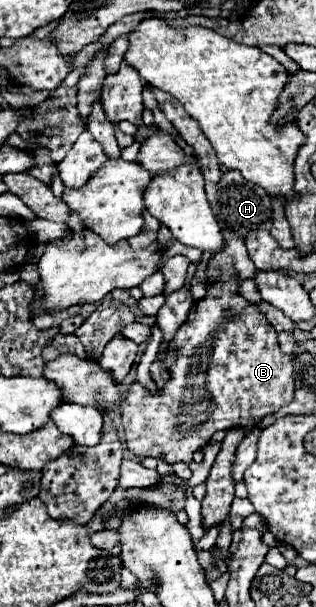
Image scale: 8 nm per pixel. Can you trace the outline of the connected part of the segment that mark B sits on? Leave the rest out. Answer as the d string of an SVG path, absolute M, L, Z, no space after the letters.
M218 218L222 236L226 246L222 252L214 254L206 268L206 280L210 282L206 298L196 302L190 310L188 320L180 326L170 344L172 350L178 350L174 364L168 368L170 380L158 388L158 392L150 392L140 382L130 384L124 400L120 402L120 416L124 426L124 436L128 450L138 458L162 458L168 464L174 462L192 462L192 454L202 450L214 432L228 428L248 428L252 430L266 414L278 412L294 398L294 362L290 356L282 356L278 346L278 336L266 316L258 306L250 302L214 302L220 298L232 298L238 292L238 284L242 280L250 280L256 276L254 262L246 256L244 238L238 238L232 230L226 230L222 218Z

